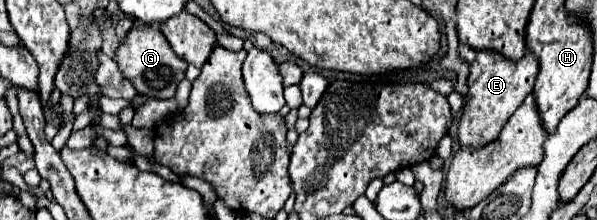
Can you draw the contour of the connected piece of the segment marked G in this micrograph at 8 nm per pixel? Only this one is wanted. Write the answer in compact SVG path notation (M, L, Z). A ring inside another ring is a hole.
M134 26L120 48L116 50L116 62L122 70L122 74L134 84L138 94L146 94L148 98L172 98L176 92L176 86L186 78L186 60L174 54L164 34L150 26Z

